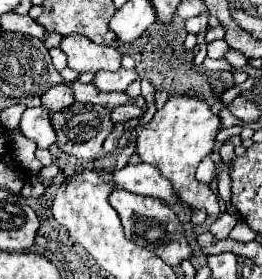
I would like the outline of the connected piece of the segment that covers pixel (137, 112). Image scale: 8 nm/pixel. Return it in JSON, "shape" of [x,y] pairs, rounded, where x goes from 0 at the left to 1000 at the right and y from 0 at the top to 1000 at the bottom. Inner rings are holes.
{"shape":[[[454,376],[424,398],[424,434],[454,441],[469,427],[515,427],[515,419],[538,419],[538,412],[546,412],[546,391],[531,391],[523,376]]]}

